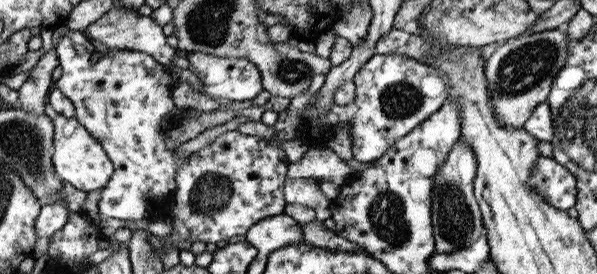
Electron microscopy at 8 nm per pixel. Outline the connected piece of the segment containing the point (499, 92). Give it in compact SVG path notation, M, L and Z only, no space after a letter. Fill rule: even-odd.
M559 29L523 35L506 41L487 57L485 69L492 107L499 124L509 128L522 128L535 107L547 101L553 81L569 56L566 35Z

